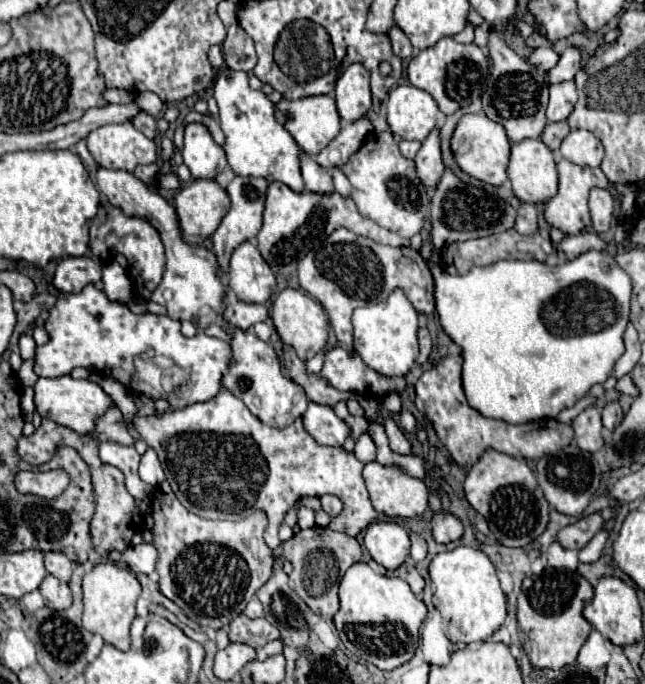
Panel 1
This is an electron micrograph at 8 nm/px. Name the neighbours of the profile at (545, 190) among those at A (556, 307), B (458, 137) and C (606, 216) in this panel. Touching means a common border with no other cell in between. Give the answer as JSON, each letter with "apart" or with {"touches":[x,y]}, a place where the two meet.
{"A":"apart","B":{"touches":[508,162]},"C":"apart"}

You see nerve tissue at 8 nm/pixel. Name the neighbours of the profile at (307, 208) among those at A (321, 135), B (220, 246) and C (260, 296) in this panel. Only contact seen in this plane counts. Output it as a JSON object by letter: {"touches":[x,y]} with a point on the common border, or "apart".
{"A":"apart","B":{"touches":[262,212]},"C":{"touches":[264,259]}}

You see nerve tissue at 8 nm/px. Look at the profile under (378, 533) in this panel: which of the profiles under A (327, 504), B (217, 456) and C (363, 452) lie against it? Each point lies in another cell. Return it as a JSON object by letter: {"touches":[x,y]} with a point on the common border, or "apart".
{"A":"apart","B":{"touches":[370,523]},"C":"apart"}

